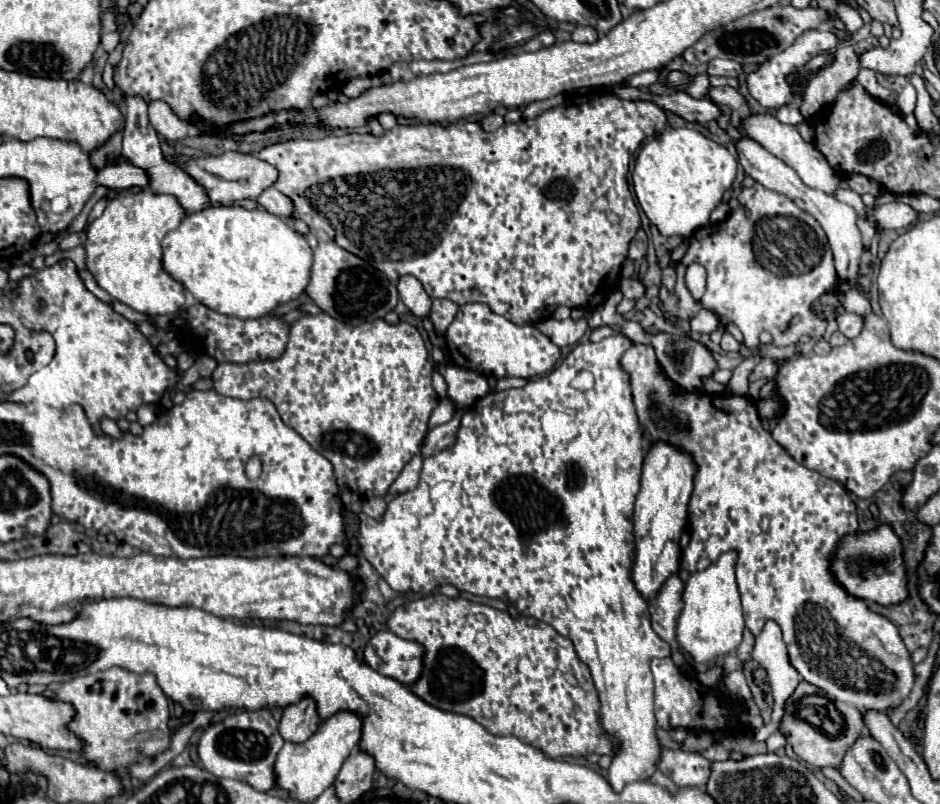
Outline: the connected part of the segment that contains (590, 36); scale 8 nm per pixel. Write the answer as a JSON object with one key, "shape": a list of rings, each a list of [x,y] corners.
{"shape":[[[577,26],[571,34],[573,42],[595,42],[597,40],[597,30],[591,26]]]}

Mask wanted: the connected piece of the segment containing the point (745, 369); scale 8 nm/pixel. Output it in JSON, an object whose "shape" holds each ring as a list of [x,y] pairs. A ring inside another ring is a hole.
{"shape":[[[749,356],[749,358],[745,358],[745,360],[733,370],[731,380],[727,382],[727,386],[731,388],[733,394],[747,394],[747,388],[749,388],[747,376],[751,374],[751,370],[755,368],[755,364],[757,364],[759,360],[761,360],[759,356]]]}

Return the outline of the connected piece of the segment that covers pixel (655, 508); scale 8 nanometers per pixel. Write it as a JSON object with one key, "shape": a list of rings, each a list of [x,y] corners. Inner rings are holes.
{"shape":[[[663,442],[653,444],[645,456],[641,490],[637,494],[633,514],[635,558],[631,566],[631,580],[645,602],[651,602],[665,584],[665,580],[677,574],[679,570],[681,564],[679,540],[683,534],[683,526],[687,522],[687,504],[693,490],[695,470],[697,466],[689,454]]]}

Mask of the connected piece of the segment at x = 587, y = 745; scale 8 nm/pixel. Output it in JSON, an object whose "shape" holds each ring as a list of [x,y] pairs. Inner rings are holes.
{"shape":[[[437,592],[401,604],[387,620],[387,626],[393,634],[419,642],[425,648],[423,672],[411,684],[411,692],[415,692],[421,700],[427,700],[427,704],[471,716],[491,734],[517,736],[551,758],[613,754],[611,740],[599,726],[599,700],[589,668],[577,658],[571,640],[559,636],[549,624],[527,616],[511,618],[507,612],[491,606],[473,604],[463,598],[447,598]],[[569,674],[575,676],[577,684],[567,680]]]}

